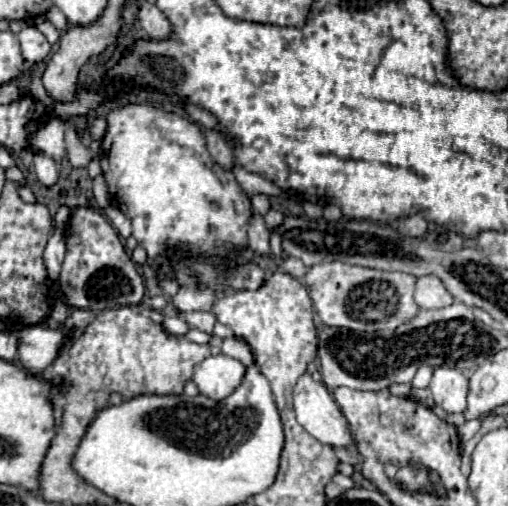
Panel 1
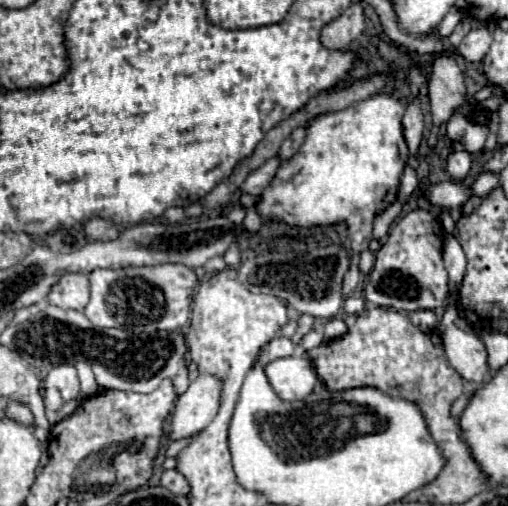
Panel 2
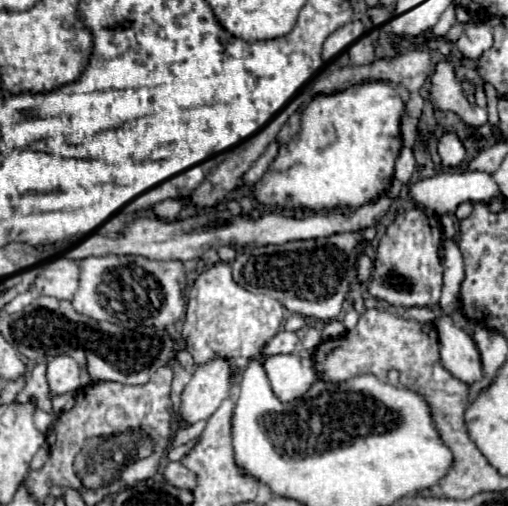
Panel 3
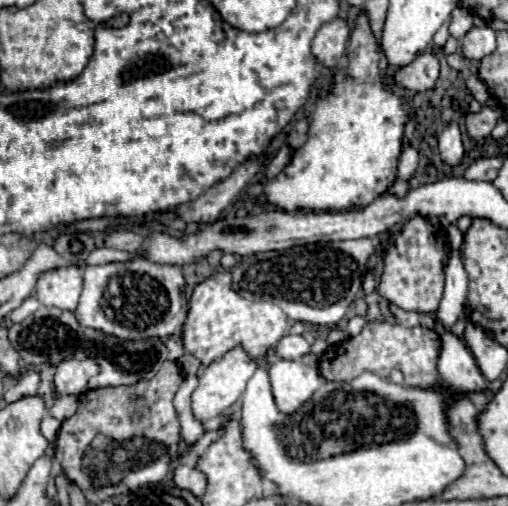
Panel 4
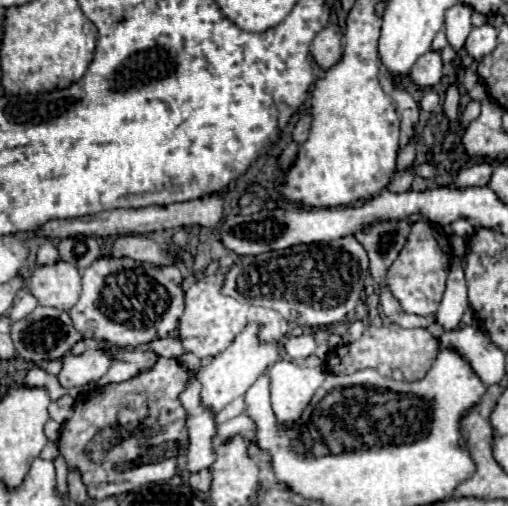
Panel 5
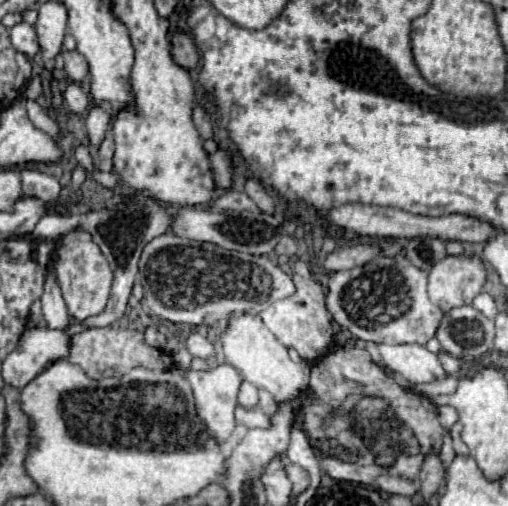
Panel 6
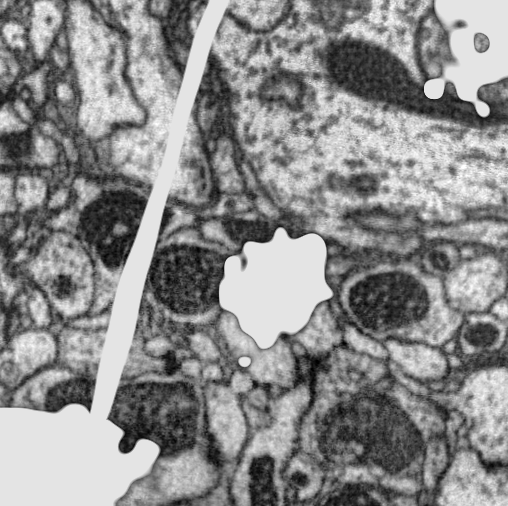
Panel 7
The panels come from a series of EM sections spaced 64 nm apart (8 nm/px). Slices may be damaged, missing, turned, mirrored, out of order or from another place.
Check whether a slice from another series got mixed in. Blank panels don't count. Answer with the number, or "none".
none

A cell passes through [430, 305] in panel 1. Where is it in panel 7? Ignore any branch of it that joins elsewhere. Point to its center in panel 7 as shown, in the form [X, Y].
[475, 285]

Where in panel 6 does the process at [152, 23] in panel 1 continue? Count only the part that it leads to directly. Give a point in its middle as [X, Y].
[183, 52]

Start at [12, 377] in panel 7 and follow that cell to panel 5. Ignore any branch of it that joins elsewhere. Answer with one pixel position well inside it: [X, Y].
[489, 363]

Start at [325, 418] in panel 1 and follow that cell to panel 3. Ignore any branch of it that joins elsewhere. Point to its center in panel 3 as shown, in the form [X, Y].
[214, 383]

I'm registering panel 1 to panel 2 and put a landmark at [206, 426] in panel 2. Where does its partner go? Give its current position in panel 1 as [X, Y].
[301, 426]

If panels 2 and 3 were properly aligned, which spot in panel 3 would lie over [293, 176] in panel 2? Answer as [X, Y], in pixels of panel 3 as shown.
[288, 167]

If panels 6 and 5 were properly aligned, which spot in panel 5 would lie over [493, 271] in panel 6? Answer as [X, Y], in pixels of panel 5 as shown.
[14, 271]

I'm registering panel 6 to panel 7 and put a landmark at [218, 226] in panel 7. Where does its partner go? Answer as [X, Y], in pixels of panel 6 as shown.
[214, 225]

